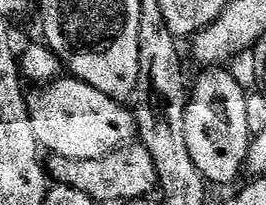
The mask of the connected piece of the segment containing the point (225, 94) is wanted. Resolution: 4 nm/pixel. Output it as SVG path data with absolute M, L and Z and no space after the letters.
M208 67L196 81L196 86L191 86L186 97L186 104L182 109L182 136L184 146L194 163L194 167L200 172L205 182L216 185L228 185L236 177L236 172L241 172L244 160L248 157L248 142L250 130L247 123L246 93L240 90L240 85L227 73L224 67Z

